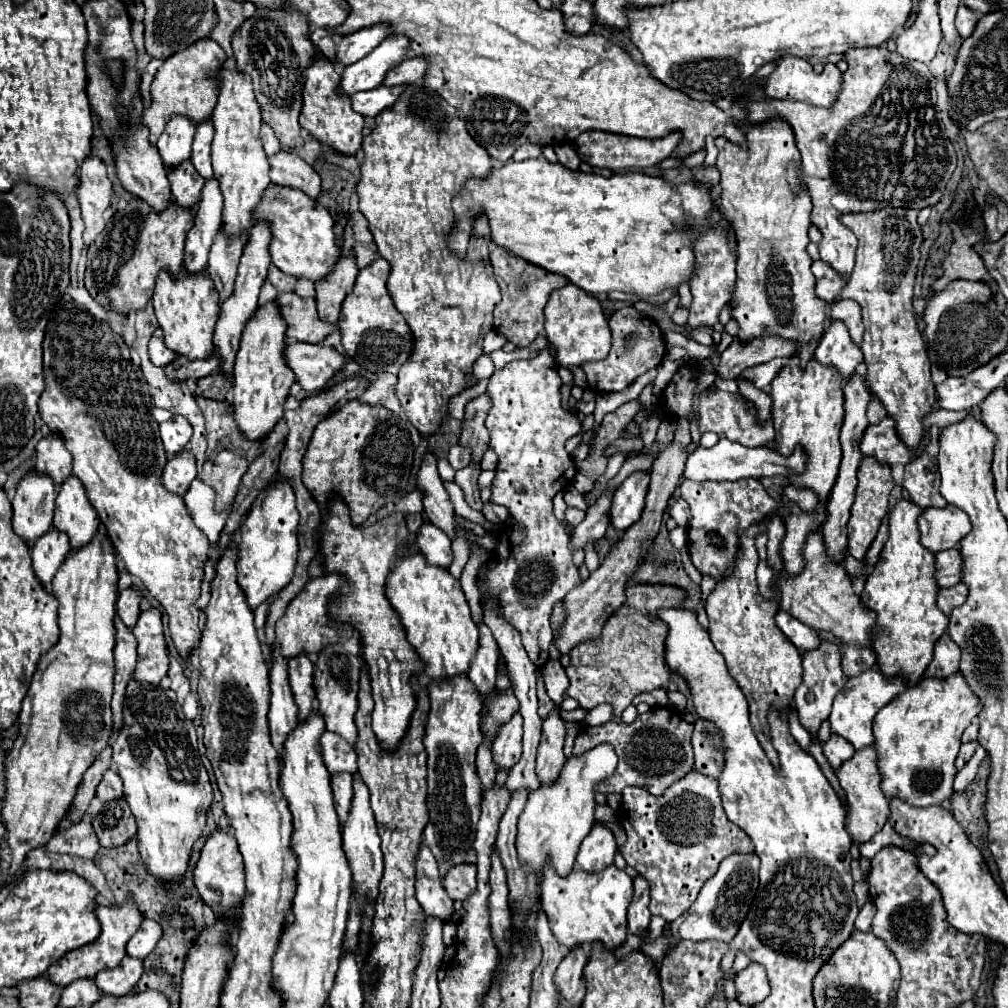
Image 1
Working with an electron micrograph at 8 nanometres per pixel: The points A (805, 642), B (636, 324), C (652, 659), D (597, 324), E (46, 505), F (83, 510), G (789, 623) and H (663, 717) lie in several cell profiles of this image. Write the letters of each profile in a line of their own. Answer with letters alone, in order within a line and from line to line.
A G
B
C
D
E
F
H

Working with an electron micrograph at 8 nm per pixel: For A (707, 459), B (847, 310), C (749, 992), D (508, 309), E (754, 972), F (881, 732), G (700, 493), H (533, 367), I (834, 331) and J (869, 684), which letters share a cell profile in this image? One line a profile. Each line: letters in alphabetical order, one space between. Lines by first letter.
A
B
C E
D
F
G
H
I
J

